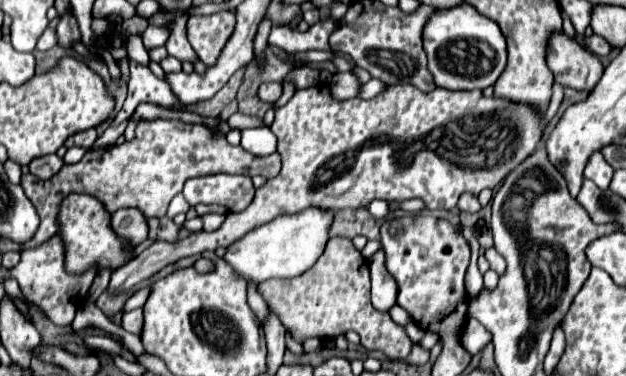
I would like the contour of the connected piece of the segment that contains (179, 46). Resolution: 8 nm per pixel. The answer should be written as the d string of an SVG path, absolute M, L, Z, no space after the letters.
M186 16L172 20L174 26L172 26L172 32L170 32L170 38L166 40L166 50L168 50L170 56L178 58L180 62L192 62L194 64L198 60L198 56L186 40L186 20L188 20Z

